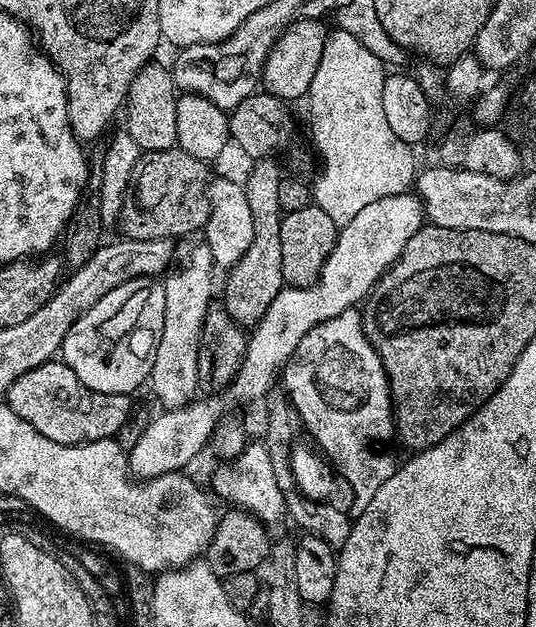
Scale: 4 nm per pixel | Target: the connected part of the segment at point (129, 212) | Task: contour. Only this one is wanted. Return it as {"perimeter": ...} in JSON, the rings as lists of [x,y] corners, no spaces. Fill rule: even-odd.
{"perimeter":[[[180,147],[146,152],[141,155],[132,172],[124,205],[120,211],[118,228],[130,240],[170,240],[176,236],[188,238],[191,232],[199,233],[210,218],[208,185],[210,175],[205,161],[186,154]]]}

